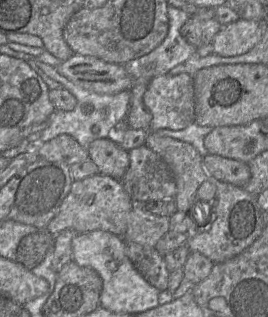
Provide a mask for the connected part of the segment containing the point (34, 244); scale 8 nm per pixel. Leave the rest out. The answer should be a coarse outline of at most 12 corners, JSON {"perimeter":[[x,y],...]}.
{"perimeter":[[46,228],[21,239],[16,262],[31,270],[54,251]]}

